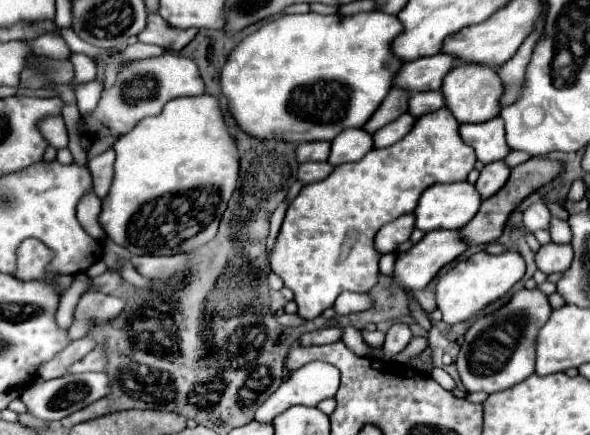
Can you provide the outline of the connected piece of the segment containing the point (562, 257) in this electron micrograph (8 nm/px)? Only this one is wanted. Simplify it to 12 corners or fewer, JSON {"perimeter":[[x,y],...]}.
{"perimeter":[[543,245],[535,255],[545,275],[565,273],[573,259],[569,245]]}

